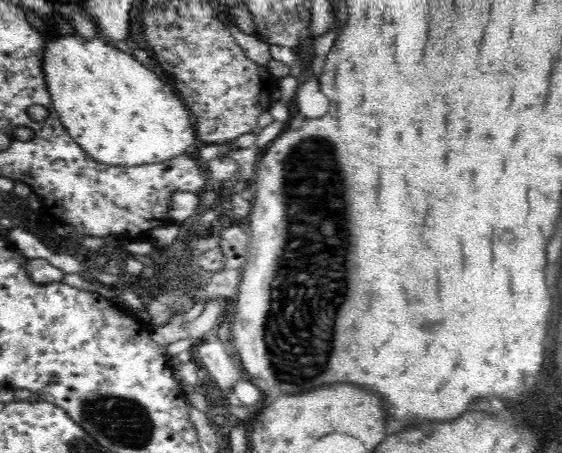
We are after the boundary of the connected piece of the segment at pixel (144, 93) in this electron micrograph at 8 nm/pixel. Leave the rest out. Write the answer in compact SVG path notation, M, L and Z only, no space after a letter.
M57 31L46 35L47 45L44 49L44 59L42 59L42 69L44 70L44 80L54 108L58 112L60 121L66 128L66 131L72 136L72 139L90 156L92 159L103 163L104 165L120 165L122 167L136 167L136 165L148 165L148 163L164 163L170 159L176 159L180 155L184 155L196 141L196 128L192 123L190 112L183 100L179 97L175 89L168 87L168 80L162 79L151 70L148 70L141 59L134 59L132 55L122 52L114 47L109 41L103 38L95 37L87 40L78 33L71 36L62 36Z

